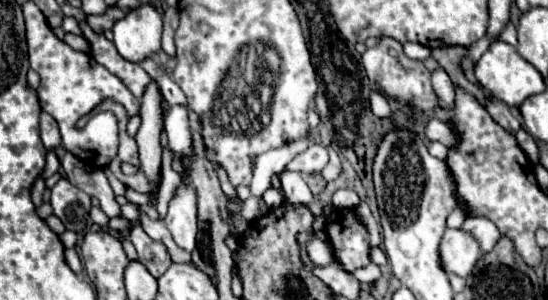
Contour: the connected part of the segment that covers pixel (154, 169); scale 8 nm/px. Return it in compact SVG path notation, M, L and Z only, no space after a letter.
M152 80L140 100L142 124L136 134L136 144L140 152L138 170L146 174L152 186L160 186L160 166L162 166L162 144L160 134L164 130L164 96L156 80Z

